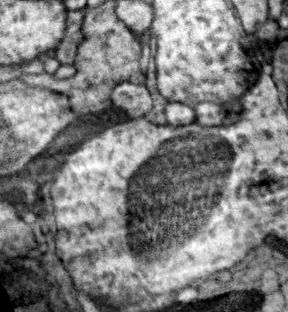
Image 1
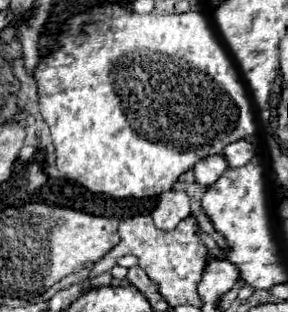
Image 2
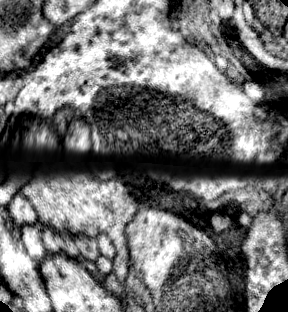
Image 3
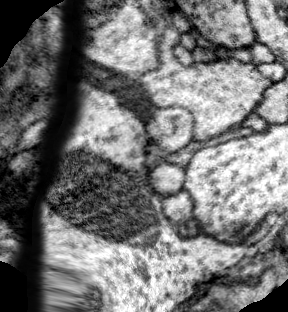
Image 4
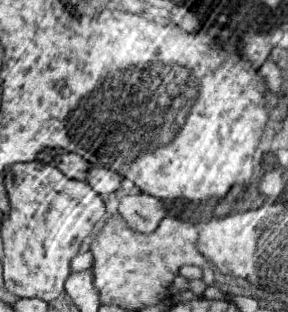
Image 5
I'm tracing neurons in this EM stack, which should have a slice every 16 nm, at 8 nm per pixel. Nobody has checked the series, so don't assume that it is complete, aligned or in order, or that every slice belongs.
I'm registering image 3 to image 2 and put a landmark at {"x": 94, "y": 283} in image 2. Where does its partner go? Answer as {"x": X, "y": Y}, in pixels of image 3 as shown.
{"x": 117, "y": 289}

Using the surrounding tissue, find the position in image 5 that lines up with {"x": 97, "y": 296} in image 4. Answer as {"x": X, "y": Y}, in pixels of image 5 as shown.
{"x": 74, "y": 14}

